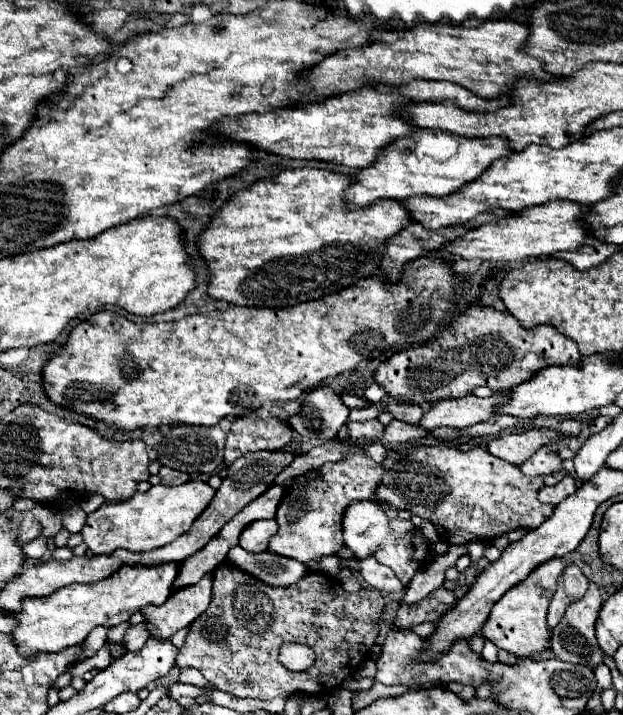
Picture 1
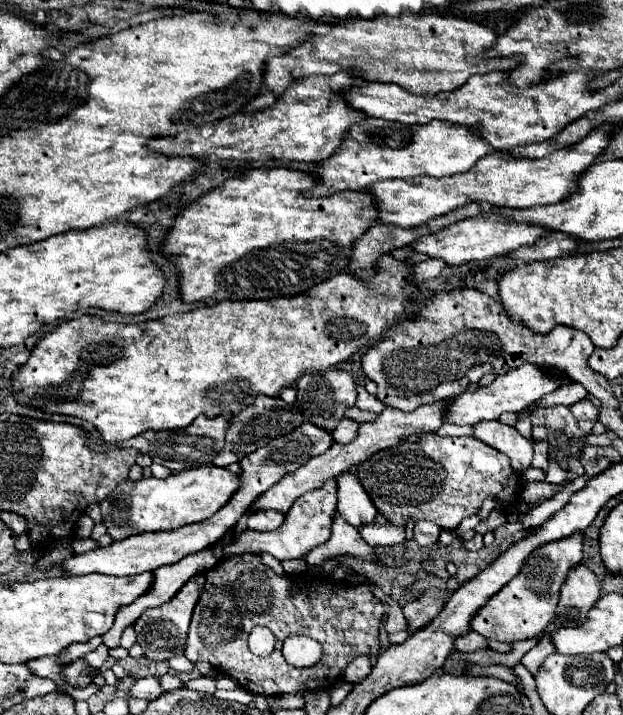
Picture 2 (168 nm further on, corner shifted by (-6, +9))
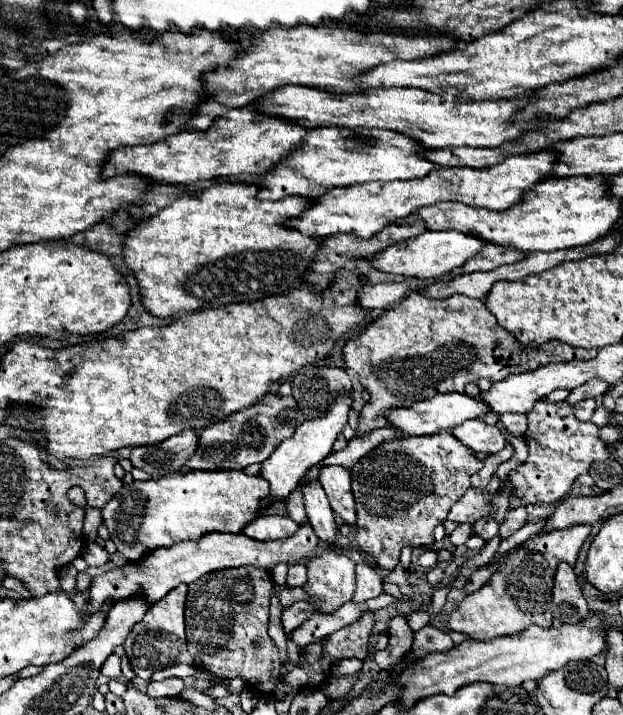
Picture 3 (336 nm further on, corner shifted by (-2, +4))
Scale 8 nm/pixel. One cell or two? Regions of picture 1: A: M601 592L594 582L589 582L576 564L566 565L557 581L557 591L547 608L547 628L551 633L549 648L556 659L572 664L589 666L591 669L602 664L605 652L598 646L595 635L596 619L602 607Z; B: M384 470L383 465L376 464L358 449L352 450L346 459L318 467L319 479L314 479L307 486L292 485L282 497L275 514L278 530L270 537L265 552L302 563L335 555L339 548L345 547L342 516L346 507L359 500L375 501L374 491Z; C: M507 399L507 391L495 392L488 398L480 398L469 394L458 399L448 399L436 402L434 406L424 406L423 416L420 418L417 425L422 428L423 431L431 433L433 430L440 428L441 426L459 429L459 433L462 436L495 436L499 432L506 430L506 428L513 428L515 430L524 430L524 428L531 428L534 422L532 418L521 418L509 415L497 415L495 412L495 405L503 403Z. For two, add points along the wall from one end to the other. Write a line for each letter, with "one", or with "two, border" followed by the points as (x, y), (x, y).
A: two, border (589, 582), (585, 592), (564, 611), (552, 632)
B: one
C: two, border (497, 416), (478, 421), (459, 429)

